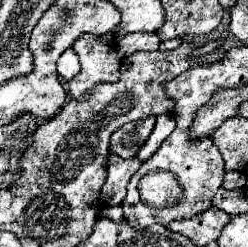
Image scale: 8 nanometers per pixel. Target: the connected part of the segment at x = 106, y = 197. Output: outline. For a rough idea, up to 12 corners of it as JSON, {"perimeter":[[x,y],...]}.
{"perimeter":[[107,157],[101,205],[121,205],[127,183],[141,167],[137,157]]}

